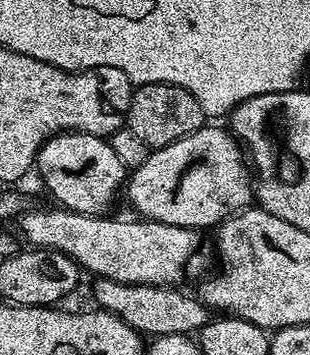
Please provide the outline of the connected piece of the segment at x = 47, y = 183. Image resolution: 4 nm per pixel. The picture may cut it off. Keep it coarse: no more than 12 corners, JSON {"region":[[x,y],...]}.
{"region":[[50,136],[37,172],[56,205],[112,211],[128,169],[101,136]]}

